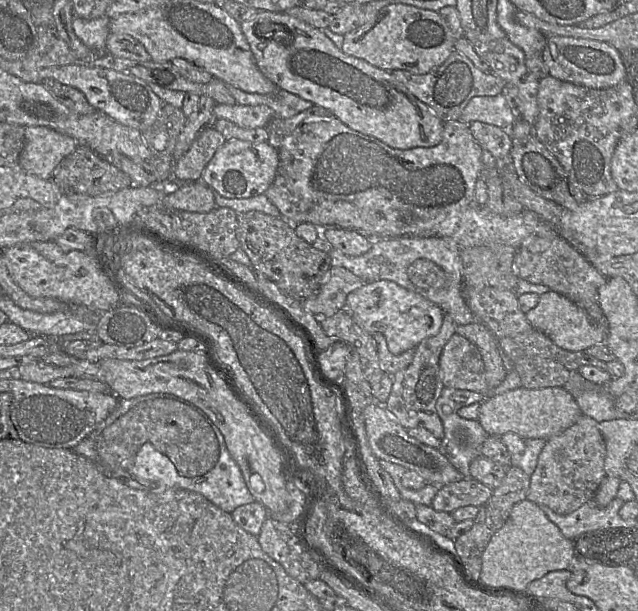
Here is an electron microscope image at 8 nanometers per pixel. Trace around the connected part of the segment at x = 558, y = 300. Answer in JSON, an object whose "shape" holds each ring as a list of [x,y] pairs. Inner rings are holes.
{"shape":[[[551,290],[540,296],[537,306],[526,317],[533,328],[542,331],[557,346],[568,351],[584,351],[594,345],[605,344],[608,337],[608,326],[595,323],[570,299]]]}

